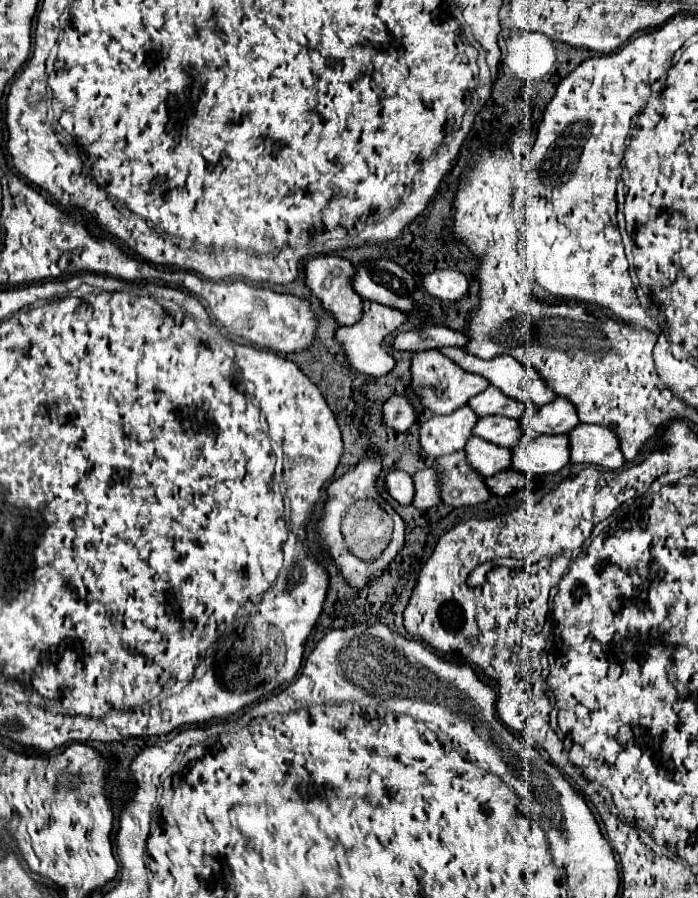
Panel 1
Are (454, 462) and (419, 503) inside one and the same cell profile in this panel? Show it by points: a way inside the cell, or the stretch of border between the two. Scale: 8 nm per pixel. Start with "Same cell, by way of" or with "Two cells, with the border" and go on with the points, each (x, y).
Two cells, with the border (433, 466), (435, 472), (435, 480), (438, 483), (438, 496), (441, 498), (442, 504)

